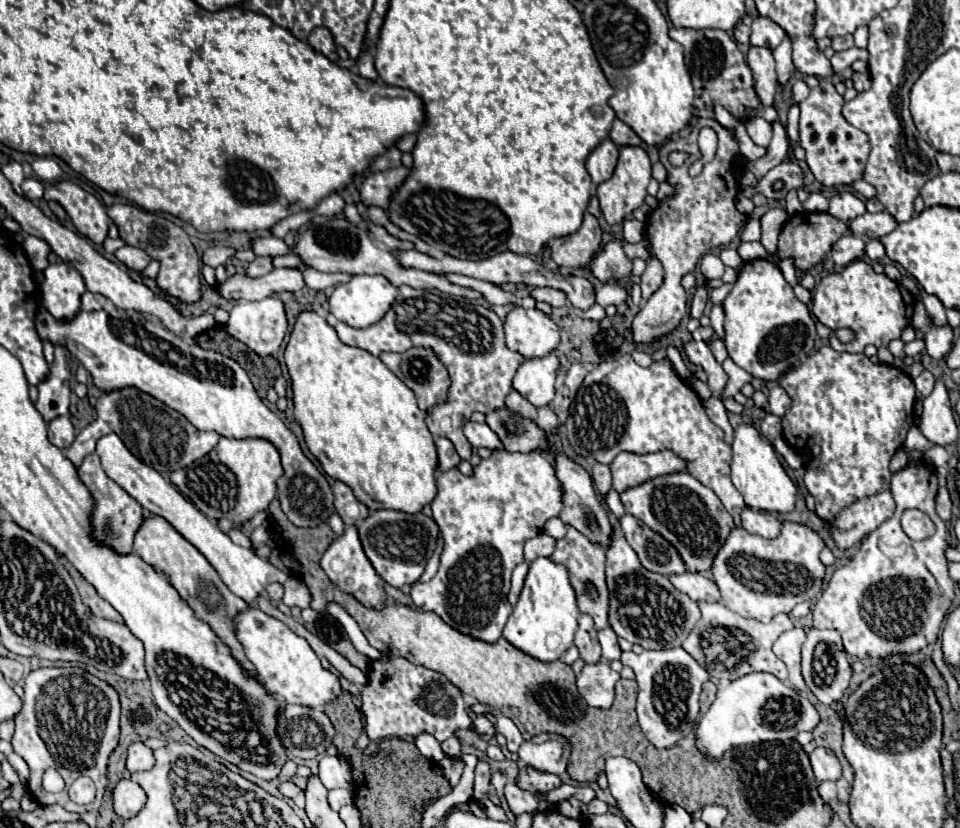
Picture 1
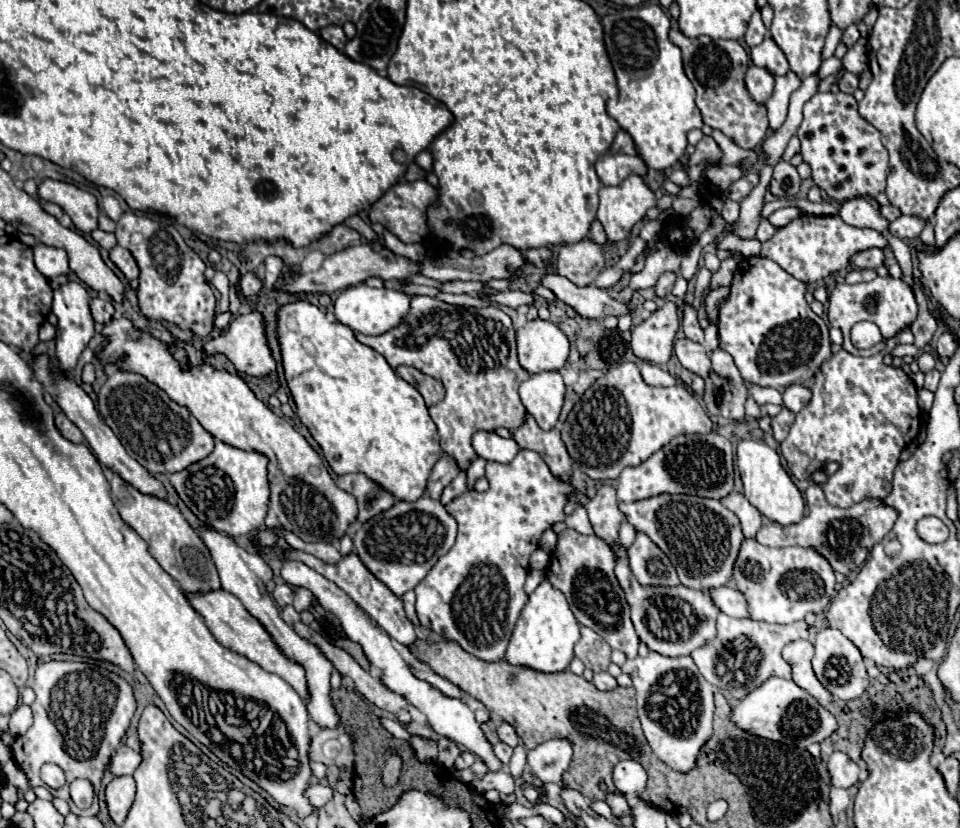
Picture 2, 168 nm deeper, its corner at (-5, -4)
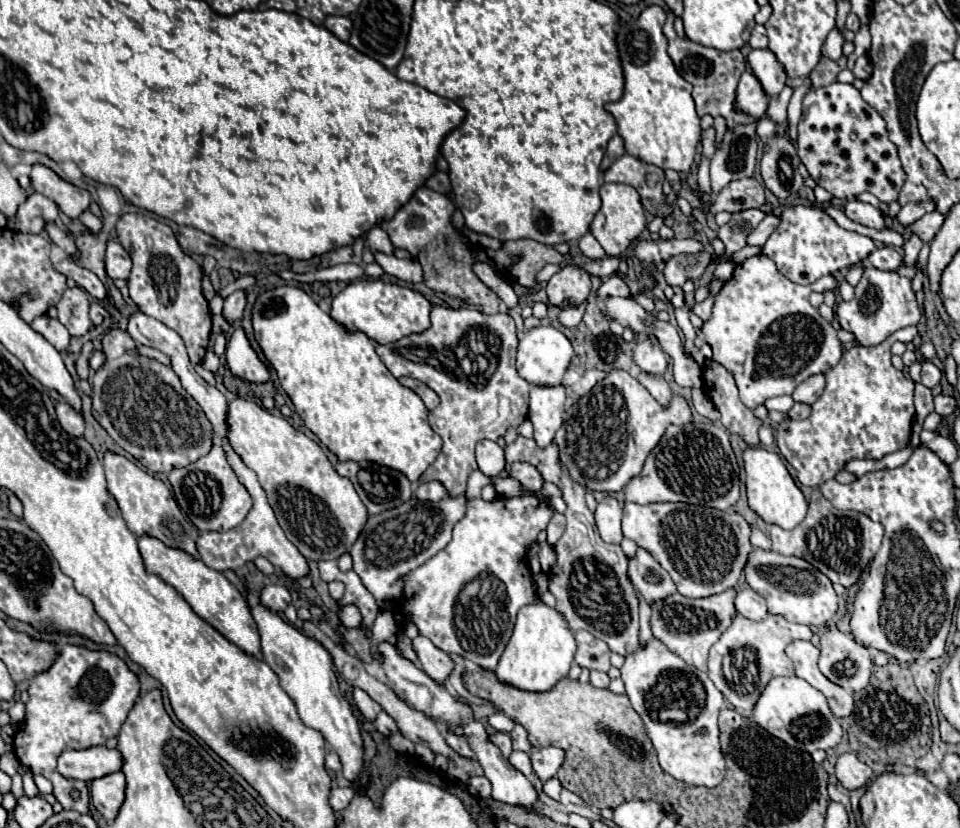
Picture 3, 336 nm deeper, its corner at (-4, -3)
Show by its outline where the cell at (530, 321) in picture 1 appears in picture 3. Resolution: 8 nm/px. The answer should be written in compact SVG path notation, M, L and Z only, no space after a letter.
M539 325L533 329L525 329L525 333L519 337L517 371L531 385L559 385L571 357L573 357L573 347L569 339L553 325Z

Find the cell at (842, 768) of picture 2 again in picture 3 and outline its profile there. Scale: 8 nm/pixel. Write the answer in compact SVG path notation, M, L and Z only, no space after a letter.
M843 753L837 757L835 775L845 789L859 789L867 785L867 781L873 777L873 771L861 763L855 753Z

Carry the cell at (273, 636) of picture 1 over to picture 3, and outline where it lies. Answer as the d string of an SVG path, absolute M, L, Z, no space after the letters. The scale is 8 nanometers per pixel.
M141 537L139 539L139 551L143 555L143 561L147 565L149 573L159 575L165 583L177 589L177 593L191 605L191 609L205 619L211 627L215 627L227 641L235 643L241 651L247 655L253 655L255 659L263 659L261 653L261 639L257 633L257 625L249 613L249 607L245 603L245 597L241 591L227 581L227 577L215 569L209 569L203 561L193 559L191 555L171 549L163 545L159 539L153 537Z

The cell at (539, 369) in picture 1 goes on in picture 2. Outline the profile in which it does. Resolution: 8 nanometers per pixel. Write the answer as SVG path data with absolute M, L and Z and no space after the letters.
M540 372L530 376L520 386L520 400L542 430L554 428L564 402L564 382L560 372Z

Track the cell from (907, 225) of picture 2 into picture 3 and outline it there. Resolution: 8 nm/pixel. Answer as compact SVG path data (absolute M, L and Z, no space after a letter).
M931 211L931 213L923 215L923 219L917 219L915 223L907 225L905 231L907 231L909 235L919 235L919 239L925 241L925 243L931 243L931 239L933 239L935 233L939 231L941 223L943 223L943 215L937 213L937 211Z

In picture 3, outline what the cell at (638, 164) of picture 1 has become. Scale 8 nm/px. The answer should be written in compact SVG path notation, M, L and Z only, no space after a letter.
M605 183L601 187L601 199L603 199L603 205L601 205L599 213L595 215L595 219L591 221L589 231L595 235L595 239L601 243L601 247L605 249L607 255L619 257L629 249L629 245L647 227L645 209L641 205L641 199L639 199L639 193L635 191L635 187L623 185L623 183Z

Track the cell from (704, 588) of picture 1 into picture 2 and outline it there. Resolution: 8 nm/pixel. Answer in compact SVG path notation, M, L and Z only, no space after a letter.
M724 586L724 588L716 588L712 592L708 592L714 600L714 604L728 616L732 618L748 618L748 602L744 598L744 594L736 588Z

